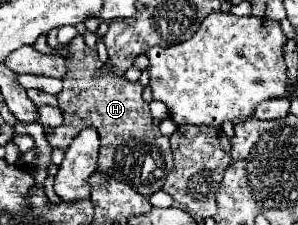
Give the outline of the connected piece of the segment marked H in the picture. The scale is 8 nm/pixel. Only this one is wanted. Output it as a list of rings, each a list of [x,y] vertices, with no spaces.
[[[80,34],[68,44],[60,46],[60,50],[72,50],[72,54],[66,56],[66,74],[62,78],[64,88],[58,94],[58,108],[64,116],[64,124],[48,130],[46,138],[50,146],[68,148],[78,132],[82,132],[86,126],[94,126],[100,134],[100,172],[130,184],[144,196],[162,190],[164,180],[172,170],[170,140],[162,136],[154,124],[150,108],[142,100],[140,82],[128,82],[124,76],[114,74],[98,74],[98,54],[84,44]]]

